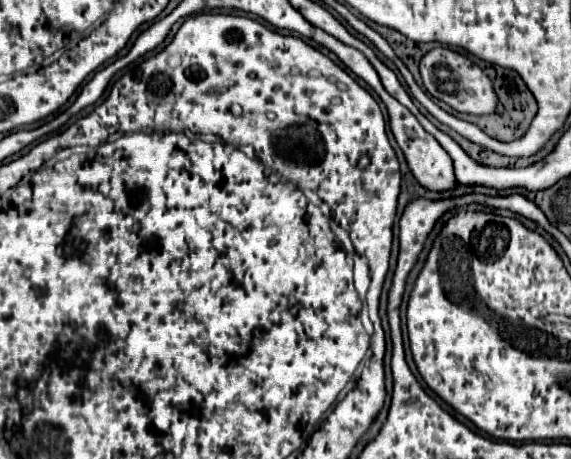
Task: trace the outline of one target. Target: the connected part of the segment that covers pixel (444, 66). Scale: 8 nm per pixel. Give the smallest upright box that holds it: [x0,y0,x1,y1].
[420,48,498,116]

